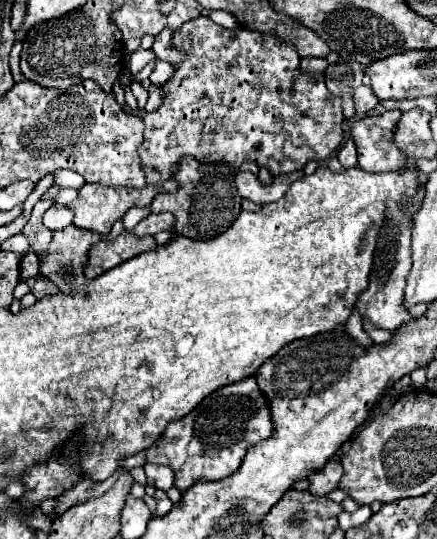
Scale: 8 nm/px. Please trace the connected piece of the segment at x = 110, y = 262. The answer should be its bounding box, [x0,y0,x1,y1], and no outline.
[86,231,156,279]

